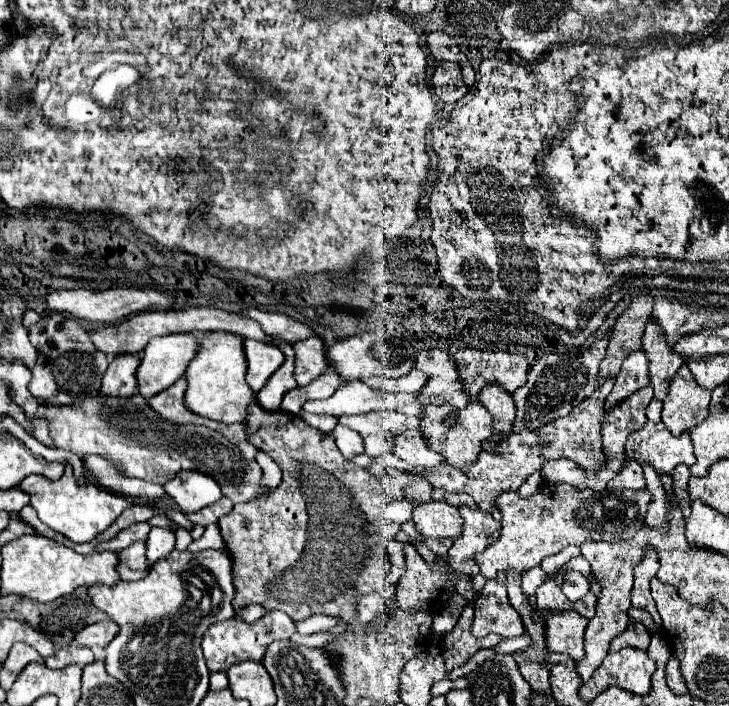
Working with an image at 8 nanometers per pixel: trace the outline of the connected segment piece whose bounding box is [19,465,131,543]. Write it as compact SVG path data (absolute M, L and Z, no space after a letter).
M69 465L65 467L65 473L57 481L49 481L41 475L29 475L19 483L19 487L31 497L29 505L37 511L39 519L47 527L65 535L73 543L85 543L85 541L95 539L123 513L123 509L131 507L129 497L115 495L103 487L97 487L97 483L93 481L77 483Z

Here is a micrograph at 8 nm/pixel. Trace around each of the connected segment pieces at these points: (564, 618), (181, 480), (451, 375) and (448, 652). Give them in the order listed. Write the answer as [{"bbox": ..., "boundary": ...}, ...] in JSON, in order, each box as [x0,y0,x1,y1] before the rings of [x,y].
[{"bbox":[539,611,587,661],"boundary":[[[539,611],[539,617],[545,621],[545,643],[551,653],[565,653],[579,661],[583,657],[583,633],[587,619],[579,617],[575,611],[565,613],[547,613]]]},{"bbox":[165,471,223,513],"boundary":[[[197,471],[177,473],[177,477],[167,481],[165,491],[185,513],[199,511],[223,497],[221,487],[211,477]]]},{"bbox":[415,349,469,407],"boundary":[[[439,349],[421,351],[415,361],[417,369],[433,369],[429,373],[429,379],[425,387],[417,393],[419,403],[433,403],[443,405],[451,403],[455,407],[465,407],[469,403],[467,395],[463,393],[463,385],[459,381],[459,375],[455,371],[455,361],[451,355]]]},{"bbox":[439,606,503,670],"boundary":[[[466,606],[464,609],[457,625],[451,629],[451,633],[445,633],[439,643],[447,670],[463,665],[473,653],[481,649],[493,649],[503,641],[503,637],[497,637],[495,633],[483,639],[475,639],[470,631],[474,609],[472,606]]]}]

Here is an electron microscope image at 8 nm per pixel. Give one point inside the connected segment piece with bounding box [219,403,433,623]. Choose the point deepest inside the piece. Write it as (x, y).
(306, 549)

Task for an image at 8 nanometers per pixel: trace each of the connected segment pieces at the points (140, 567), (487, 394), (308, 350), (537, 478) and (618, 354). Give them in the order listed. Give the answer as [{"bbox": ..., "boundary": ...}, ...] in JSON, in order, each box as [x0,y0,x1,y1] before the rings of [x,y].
[{"bbox":[117,541,151,581],"boundary":[[[143,541],[133,543],[131,547],[119,551],[117,555],[121,557],[121,565],[117,565],[117,573],[121,573],[123,581],[139,579],[139,577],[147,575],[147,569],[151,563],[145,557],[145,543]]]},{"bbox":[479,385,517,435],"boundary":[[[487,385],[481,391],[479,401],[481,405],[485,405],[489,415],[493,417],[495,435],[509,435],[513,431],[513,421],[517,417],[513,397],[499,385]]]},{"bbox":[293,337,329,385],"boundary":[[[309,337],[305,341],[295,341],[293,343],[295,351],[295,371],[293,377],[297,385],[307,385],[313,381],[319,373],[325,373],[329,369],[325,361],[325,349],[323,341],[319,337]]]},{"bbox":[518,472,541,498],"boundary":[[[535,472],[531,477],[528,477],[527,481],[520,487],[518,491],[519,495],[522,498],[529,498],[531,495],[535,494],[539,490],[541,480],[540,472]]]},{"bbox":[597,295,653,385],"boundary":[[[637,295],[629,309],[623,315],[619,315],[615,327],[609,333],[609,347],[605,359],[599,365],[597,385],[603,385],[605,379],[613,379],[619,373],[623,359],[629,353],[641,349],[641,337],[649,321],[651,307],[653,307],[651,295]]]}]

